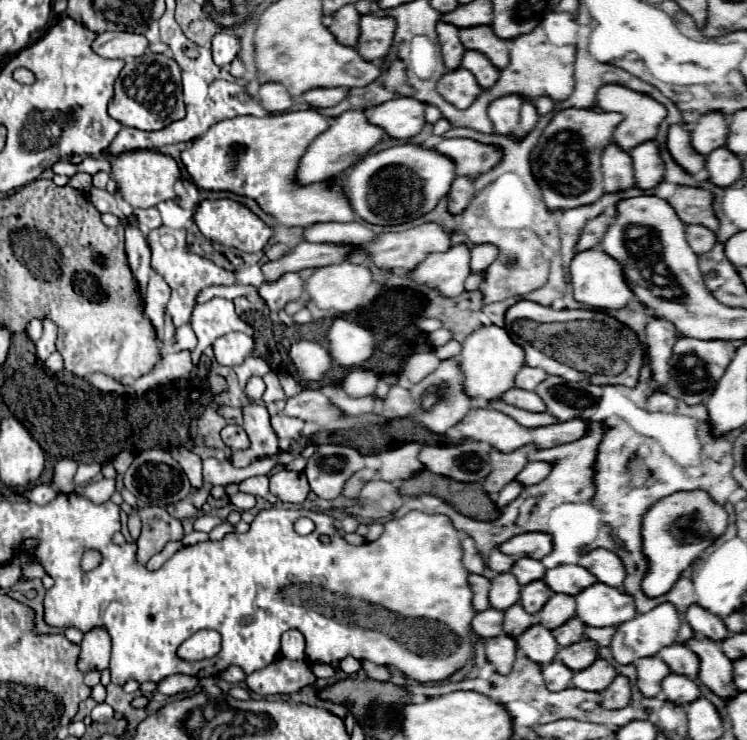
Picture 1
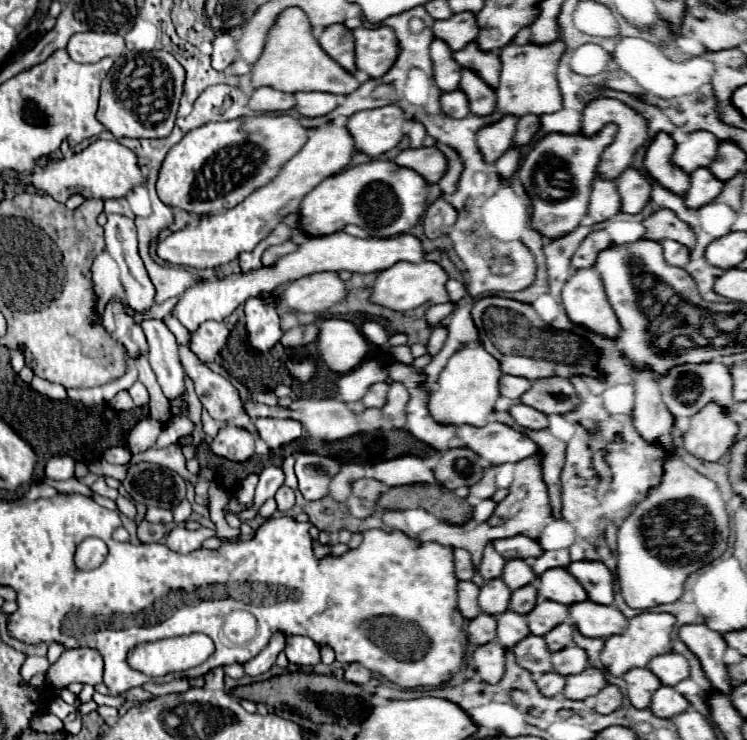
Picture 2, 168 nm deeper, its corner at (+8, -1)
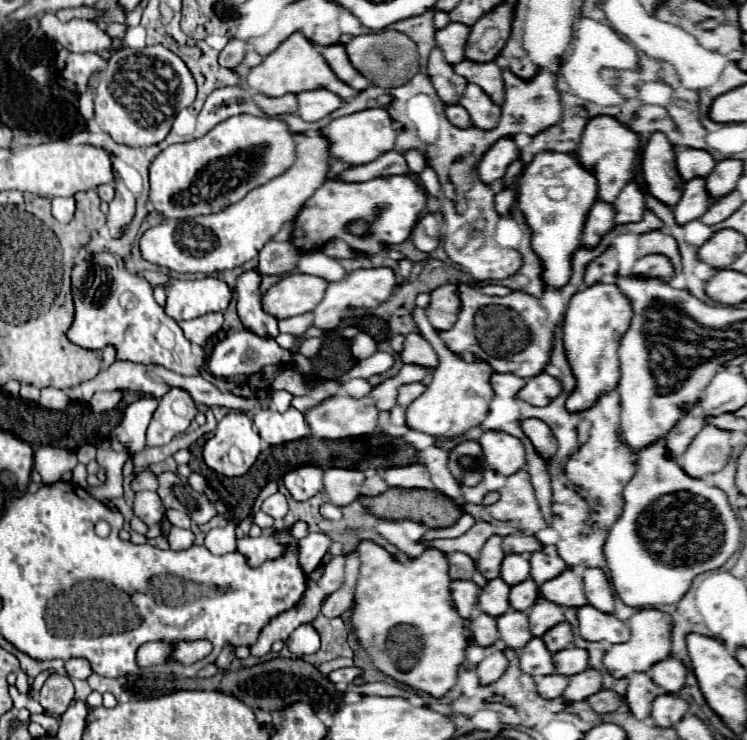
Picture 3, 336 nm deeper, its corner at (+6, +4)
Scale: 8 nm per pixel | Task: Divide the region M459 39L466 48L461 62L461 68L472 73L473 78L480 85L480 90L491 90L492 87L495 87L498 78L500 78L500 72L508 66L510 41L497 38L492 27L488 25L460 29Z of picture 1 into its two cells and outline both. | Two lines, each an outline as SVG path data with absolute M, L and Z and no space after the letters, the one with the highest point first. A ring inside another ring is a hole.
M479 25L460 29L459 39L466 50L478 51L488 58L498 72L508 66L510 41L497 38L491 26Z
M466 50L461 62L461 68L472 73L473 78L480 85L480 90L491 90L500 78L500 72L496 67L493 67L488 58L478 53L478 51Z

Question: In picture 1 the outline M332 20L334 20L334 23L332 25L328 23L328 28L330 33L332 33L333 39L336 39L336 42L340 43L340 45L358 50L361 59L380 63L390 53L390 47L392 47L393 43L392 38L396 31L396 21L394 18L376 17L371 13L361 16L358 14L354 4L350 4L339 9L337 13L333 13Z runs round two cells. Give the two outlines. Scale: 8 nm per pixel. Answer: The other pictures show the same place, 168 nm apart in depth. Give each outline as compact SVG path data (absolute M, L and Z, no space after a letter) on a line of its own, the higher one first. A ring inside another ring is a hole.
M354 4L345 5L337 13L333 13L331 21L334 20L334 23L328 23L333 39L340 45L356 48L360 37L360 19L361 15Z
M370 13L361 16L359 26L359 43L355 49L361 59L380 63L390 53L396 21L392 17L376 17Z

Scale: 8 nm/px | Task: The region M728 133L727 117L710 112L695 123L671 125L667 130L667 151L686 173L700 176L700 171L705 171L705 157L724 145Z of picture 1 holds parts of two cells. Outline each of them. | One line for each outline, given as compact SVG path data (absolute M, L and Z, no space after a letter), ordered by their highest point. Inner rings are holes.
M719 112L702 115L695 123L683 124L691 137L691 145L696 154L706 157L719 150L728 137L727 117Z
M683 124L671 125L667 130L667 151L673 162L682 167L686 173L700 176L705 171L705 157L696 154L691 145L691 137Z

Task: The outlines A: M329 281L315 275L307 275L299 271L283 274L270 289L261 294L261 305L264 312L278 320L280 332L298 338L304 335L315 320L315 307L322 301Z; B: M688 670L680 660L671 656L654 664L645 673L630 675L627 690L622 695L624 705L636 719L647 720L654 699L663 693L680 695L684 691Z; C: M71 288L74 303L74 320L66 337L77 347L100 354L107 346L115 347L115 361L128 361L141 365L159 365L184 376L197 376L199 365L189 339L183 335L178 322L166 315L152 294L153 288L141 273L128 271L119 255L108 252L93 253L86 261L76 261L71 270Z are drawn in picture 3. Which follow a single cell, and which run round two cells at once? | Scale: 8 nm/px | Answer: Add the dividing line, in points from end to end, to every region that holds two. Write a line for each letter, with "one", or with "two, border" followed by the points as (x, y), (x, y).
A: two, border (313, 312), (303, 312), (278, 320)
B: two, border (645, 673), (655, 683), (663, 692)
C: one

